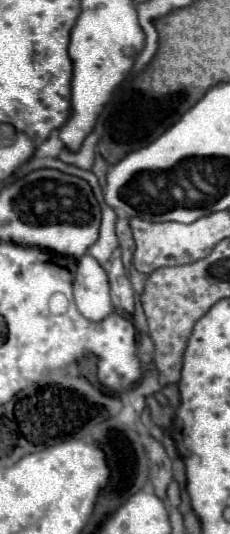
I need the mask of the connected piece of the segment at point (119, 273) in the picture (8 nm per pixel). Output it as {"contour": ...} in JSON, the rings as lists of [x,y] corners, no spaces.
{"contour":[[[120,257],[110,261],[106,273],[108,273],[108,281],[110,281],[110,291],[112,291],[112,295],[118,297],[122,311],[128,315],[134,315],[134,289],[124,273]]]}

